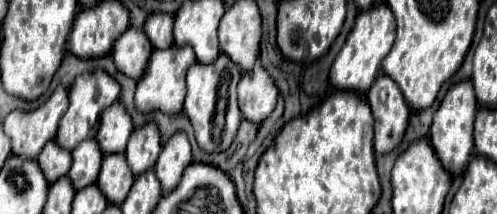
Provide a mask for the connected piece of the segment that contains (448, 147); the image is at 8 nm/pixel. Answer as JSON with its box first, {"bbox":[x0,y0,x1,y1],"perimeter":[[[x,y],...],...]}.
{"bbox":[430,80,478,176],"perimeter":[[[462,80],[454,86],[448,88],[444,100],[440,102],[440,108],[434,114],[434,122],[430,128],[430,142],[434,136],[434,150],[444,166],[444,170],[452,176],[458,176],[464,172],[466,162],[470,160],[472,148],[474,148],[474,138],[472,138],[472,124],[474,124],[474,114],[478,110],[478,100],[474,98],[474,86],[470,80]]]}

